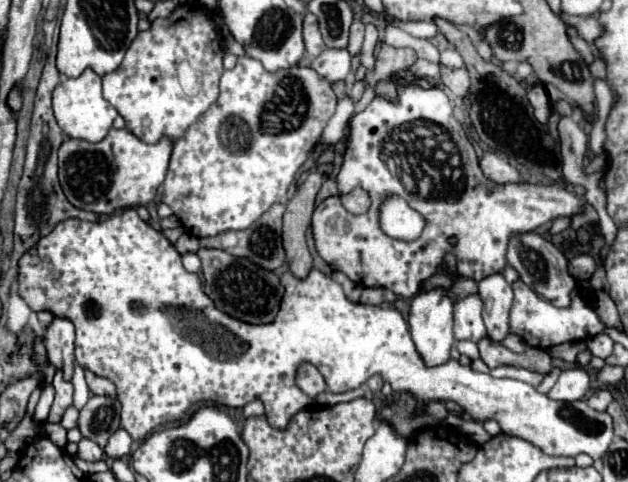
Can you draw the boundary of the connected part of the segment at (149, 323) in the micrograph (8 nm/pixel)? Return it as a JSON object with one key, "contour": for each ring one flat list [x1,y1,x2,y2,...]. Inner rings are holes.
{"contour":[[124,209,124,213,114,213,110,215,106,221,100,221,100,223,90,223,90,221,80,221,80,219,66,219,62,223,56,225,56,229,52,233,48,233,46,237,42,237,36,245,36,251,34,247,28,249,20,261,18,261,18,295,26,301,26,305,32,309,32,311,50,311,54,317,62,317,62,319,68,319,72,321,74,329,76,329,76,363,82,367,82,369,90,369,94,375,98,377,106,377,110,379,114,385,116,385,116,391,118,391,118,401,122,405,122,411,120,411,120,427,126,429,130,433,130,437,134,441,144,441,156,427,160,425,166,425,166,423,176,423,180,419,184,419,184,415,188,413,190,407,198,405,198,403,216,403,216,405,222,405,222,407,234,407,234,409,240,409,244,407,246,403,254,401,254,399,260,399,264,403,264,409,266,409,266,419,268,423,274,427,274,429,286,429,288,427,288,421,298,413,301,409,308,408,313,404,313,400,310,399,305,393,303,393,296,385,296,371,302,363,312,363,316,365,316,369,322,373,322,377,326,379,326,385,328,385,328,391,334,391,334,393,344,393,344,391,352,391,356,387,360,387,364,381,368,381,372,375,380,375,384,381,388,381,392,385,394,391,410,391,418,401,426,403,426,401,454,401,458,403,470,417,474,417,474,421,478,423,484,423,488,419,496,419,498,425,502,427,502,431,506,435,514,435,514,437,520,437,532,445,536,445,538,449,542,449,544,453,548,455,564,455,564,457,576,457,580,453,586,453,590,455,592,459,600,459,606,451,608,451,608,445,612,441,612,417,608,413,600,413,600,411,594,411,590,409,584,401,574,401,574,403,564,403,564,401,552,401,548,399,548,395,542,395,536,391,536,387,528,385,528,383,522,383,522,381,516,381,516,379,494,379,492,375,488,373,480,373,480,371,474,371,470,365,462,365,460,361,456,359,450,359,446,361,444,365,434,365,434,367,426,367,424,365,424,359,420,357,420,353,416,351,416,345,410,337,410,329,408,329,408,323,406,319,400,315,398,309,382,309,380,305,364,305,364,303,352,303,350,299,346,299,342,287,332,281,328,275,320,273,316,267,310,269,308,277,304,279,298,279,294,277,290,271,286,271,282,277,282,285,284,285,284,297,280,301,280,311,276,315,276,321,272,321,272,325,248,325,246,321,236,321,234,317,228,317,228,313,216,309,214,301,204,293,202,289,202,281,200,281,200,275,198,273,190,273,184,269,182,265,182,259,180,259,180,253,176,251,176,247,156,229,152,229,146,221,142,221,136,213,136,209]]}

